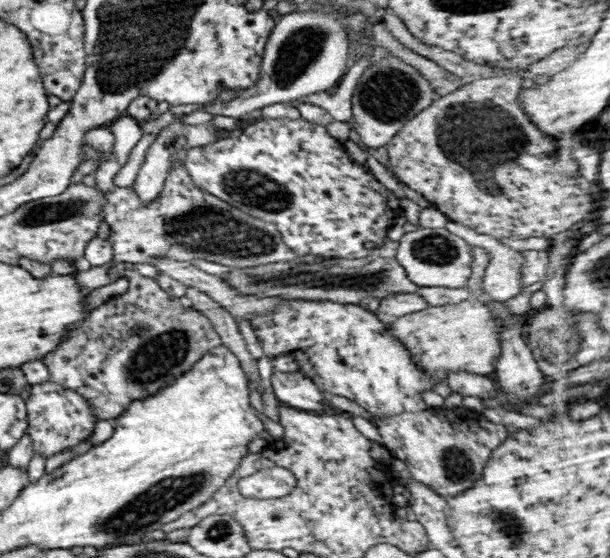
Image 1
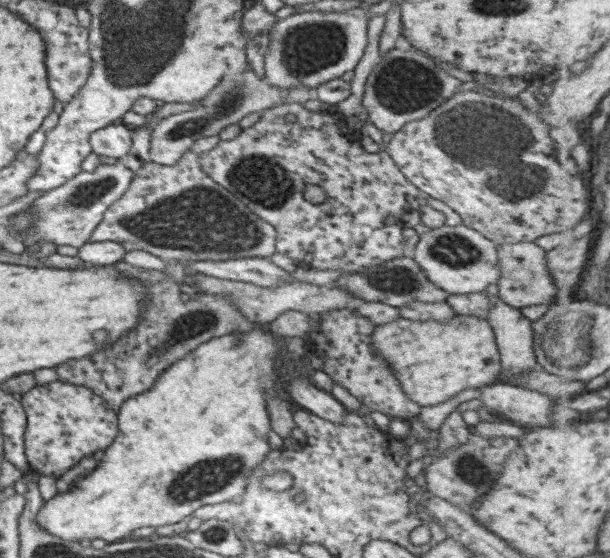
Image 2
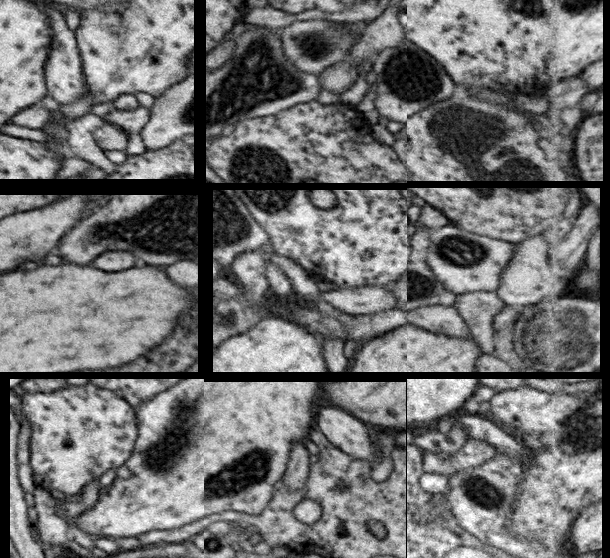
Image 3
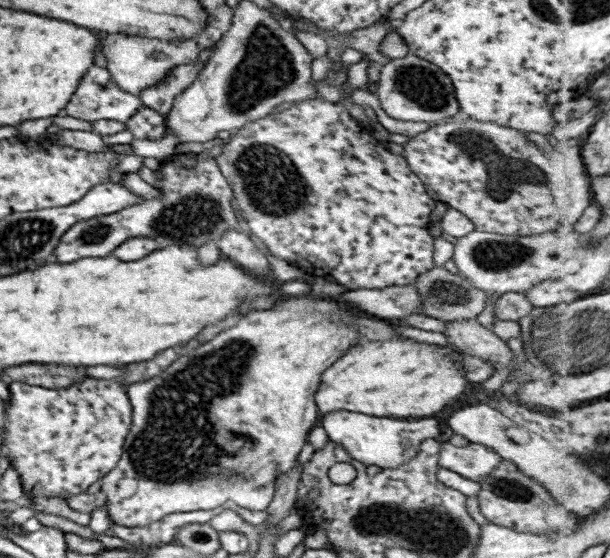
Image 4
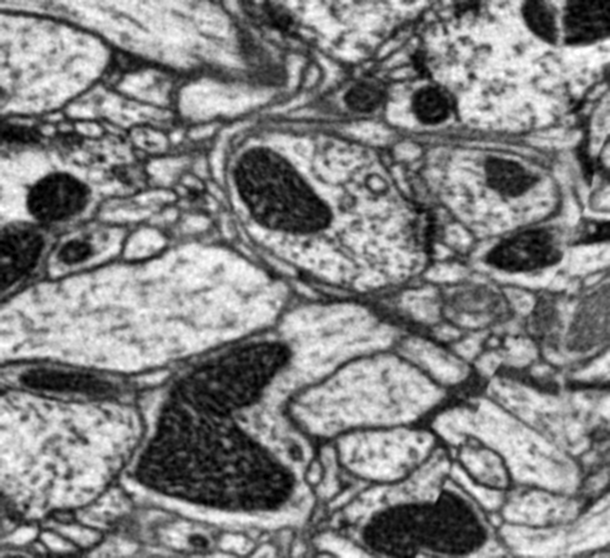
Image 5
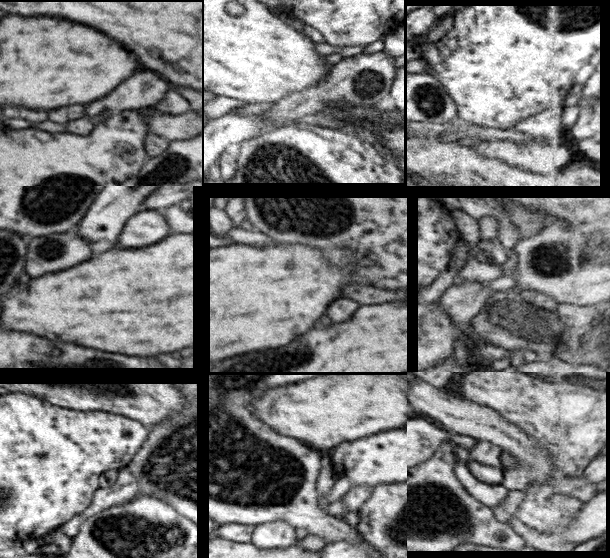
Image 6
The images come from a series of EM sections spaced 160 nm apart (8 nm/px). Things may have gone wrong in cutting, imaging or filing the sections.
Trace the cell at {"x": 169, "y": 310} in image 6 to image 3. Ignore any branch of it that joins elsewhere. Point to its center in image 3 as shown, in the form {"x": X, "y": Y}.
{"x": 42, "y": 321}

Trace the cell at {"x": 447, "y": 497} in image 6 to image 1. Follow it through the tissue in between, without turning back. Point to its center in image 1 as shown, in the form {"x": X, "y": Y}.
{"x": 343, "y": 505}

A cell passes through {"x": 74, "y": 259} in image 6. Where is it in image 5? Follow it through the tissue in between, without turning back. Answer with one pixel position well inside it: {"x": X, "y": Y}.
{"x": 83, "y": 248}

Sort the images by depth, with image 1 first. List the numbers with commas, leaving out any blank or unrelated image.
1, 2, 3, 4, 5, 6

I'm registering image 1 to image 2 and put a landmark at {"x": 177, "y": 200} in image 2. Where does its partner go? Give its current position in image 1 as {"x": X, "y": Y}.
{"x": 178, "y": 206}

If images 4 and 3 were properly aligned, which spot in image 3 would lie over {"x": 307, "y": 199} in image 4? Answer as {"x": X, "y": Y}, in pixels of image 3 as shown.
{"x": 312, "y": 200}

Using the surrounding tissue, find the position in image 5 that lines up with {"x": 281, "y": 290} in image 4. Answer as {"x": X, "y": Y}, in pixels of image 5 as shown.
{"x": 276, "y": 296}

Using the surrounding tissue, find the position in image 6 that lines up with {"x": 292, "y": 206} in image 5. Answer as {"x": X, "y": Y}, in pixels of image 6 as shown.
{"x": 307, "y": 210}

